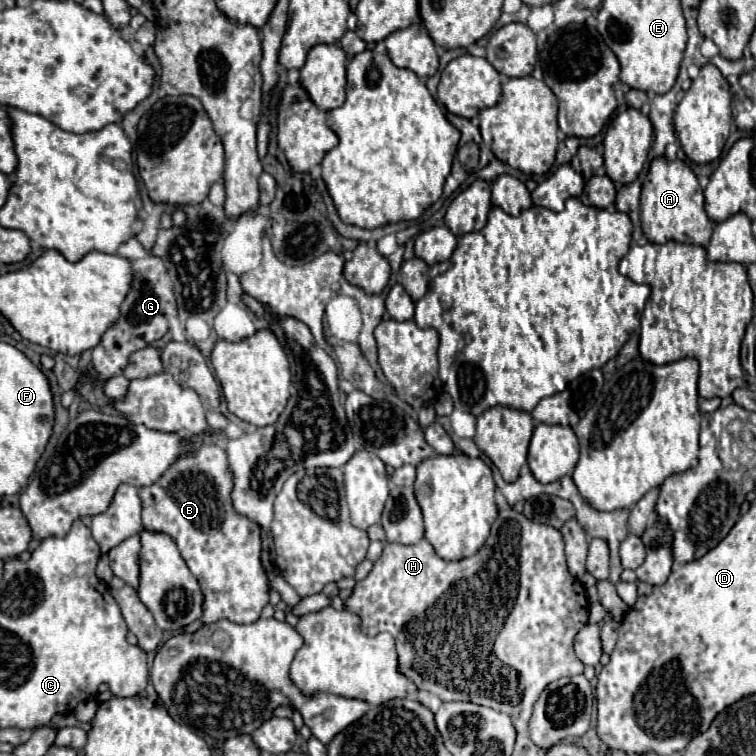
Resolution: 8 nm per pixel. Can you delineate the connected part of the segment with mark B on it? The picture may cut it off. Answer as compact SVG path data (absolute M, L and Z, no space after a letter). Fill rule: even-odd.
M201 444L199 448L195 448L191 454L183 454L175 464L171 464L171 468L153 484L153 486L145 486L141 488L141 500L143 500L143 526L149 530L149 532L161 532L161 534L167 534L175 540L183 560L187 562L189 570L193 572L193 576L197 578L199 586L201 586L201 592L205 596L203 600L203 616L201 616L201 622L203 624L211 624L211 622L217 622L217 620L231 620L231 622L237 622L237 624L253 624L255 620L259 620L261 616L261 610L263 606L269 602L269 578L267 578L267 572L261 564L261 540L259 540L259 524L255 524L255 520L247 520L247 516L239 516L235 512L235 508L231 508L231 470L227 468L227 452L217 446L217 444Z

